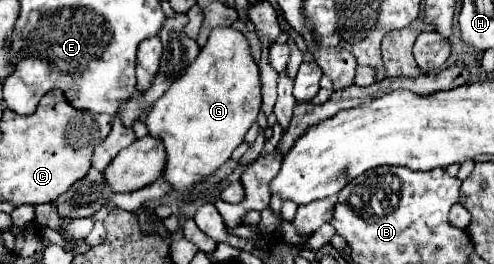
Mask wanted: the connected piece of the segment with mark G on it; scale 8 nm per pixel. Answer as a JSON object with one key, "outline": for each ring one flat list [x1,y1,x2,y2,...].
{"outline":[[232,27,214,29,194,63,146,115,148,135,164,143,166,165,162,177,174,193,190,197,202,181,230,161,232,151,256,121,260,103,260,73,248,51,246,37]]}

